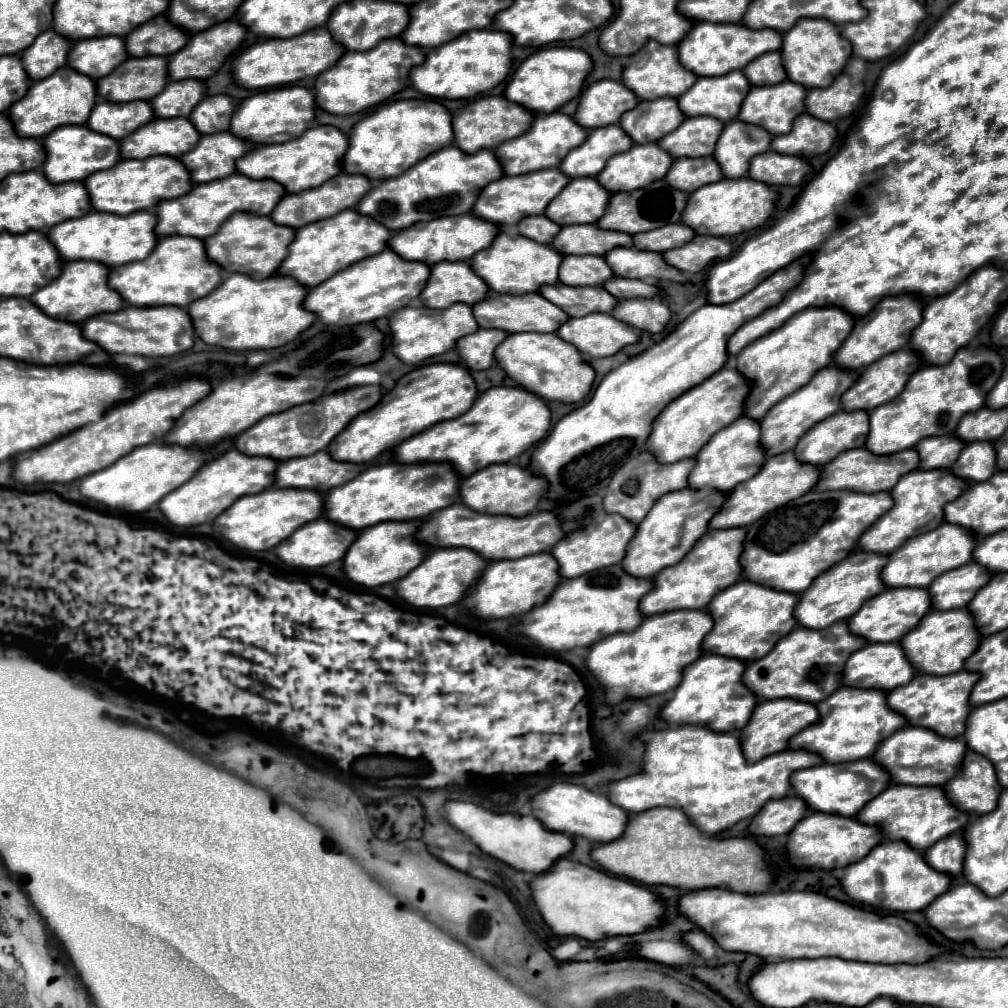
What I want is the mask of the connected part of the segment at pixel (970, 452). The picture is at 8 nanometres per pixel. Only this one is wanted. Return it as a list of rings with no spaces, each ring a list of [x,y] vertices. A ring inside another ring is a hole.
[[[970,442],[962,448],[960,458],[950,468],[952,476],[968,484],[988,480],[996,470],[996,452],[990,442]]]

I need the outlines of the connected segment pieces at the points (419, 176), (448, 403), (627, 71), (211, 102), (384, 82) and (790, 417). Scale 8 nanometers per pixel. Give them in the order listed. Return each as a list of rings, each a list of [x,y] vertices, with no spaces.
[[[448,146],[438,152],[432,152],[396,178],[374,182],[372,190],[364,194],[364,198],[354,206],[354,210],[364,216],[372,216],[376,222],[396,232],[422,220],[470,212],[480,190],[492,180],[498,180],[500,176],[500,164],[496,164],[492,150],[464,154],[456,146]]]
[[[428,364],[402,376],[396,386],[382,396],[380,404],[362,412],[332,440],[328,454],[338,462],[370,464],[380,454],[394,450],[400,442],[438,424],[440,420],[452,420],[464,414],[476,400],[476,384],[470,372],[462,364]]]
[[[648,40],[648,44],[640,48],[640,52],[632,54],[630,64],[622,70],[622,84],[632,90],[638,100],[656,100],[662,96],[676,98],[680,96],[680,92],[686,92],[692,86],[692,80],[696,80],[696,76],[678,62],[676,48],[658,44],[654,40]]]
[[[218,94],[218,96],[204,96],[196,108],[190,112],[188,120],[192,120],[194,128],[200,134],[214,134],[228,130],[228,120],[232,112],[236,110],[236,104],[232,98]]]
[[[400,38],[382,40],[376,48],[366,52],[344,52],[344,56],[340,56],[332,68],[316,76],[316,104],[330,114],[358,114],[362,110],[376,108],[392,94],[400,92],[406,86],[408,68],[422,62],[424,54],[420,48],[408,48]]]
[[[826,366],[820,372],[816,372],[812,376],[812,380],[798,388],[796,392],[792,392],[790,396],[782,398],[776,406],[770,408],[770,412],[760,420],[760,428],[762,428],[762,436],[760,436],[760,446],[764,450],[766,456],[776,456],[788,450],[794,450],[796,442],[800,440],[800,436],[804,432],[808,432],[814,424],[818,424],[820,420],[836,414],[840,410],[840,396],[856,382],[856,376],[848,370],[836,368],[836,366]]]

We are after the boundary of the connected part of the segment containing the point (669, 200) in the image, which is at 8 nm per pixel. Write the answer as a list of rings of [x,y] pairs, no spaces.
[[[656,180],[650,186],[640,188],[636,192],[618,192],[618,194],[612,194],[608,198],[606,212],[596,222],[596,226],[598,228],[604,228],[604,230],[626,232],[630,236],[632,234],[638,234],[638,232],[654,230],[654,228],[660,228],[660,226],[666,226],[666,224],[680,222],[680,216],[682,216],[682,210],[684,210],[686,200],[688,200],[688,194],[686,192],[680,192],[680,190],[670,188],[664,180]]]

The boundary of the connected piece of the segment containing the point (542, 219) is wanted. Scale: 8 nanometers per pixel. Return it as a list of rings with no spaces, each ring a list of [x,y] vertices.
[[[526,216],[518,222],[518,232],[534,242],[548,244],[560,232],[560,226],[546,216]]]

